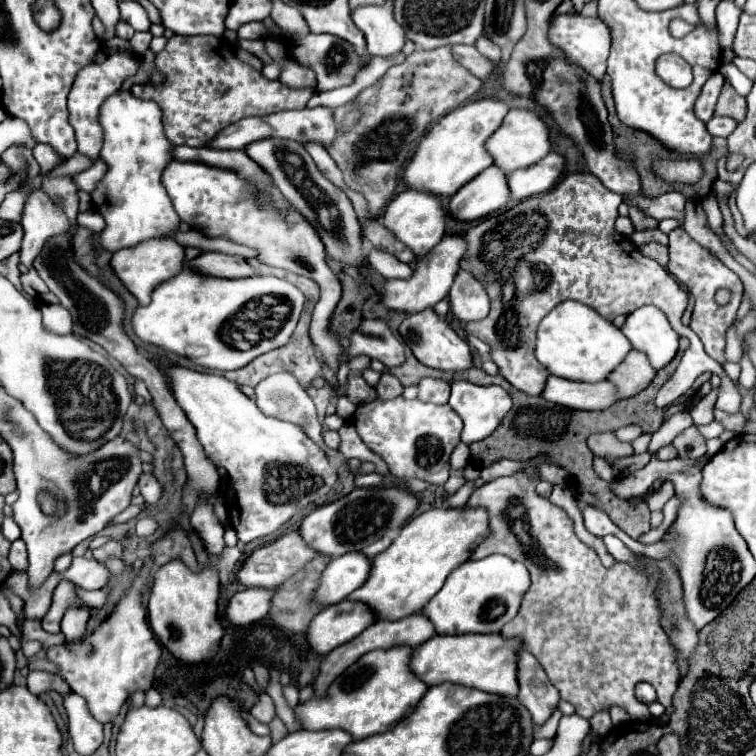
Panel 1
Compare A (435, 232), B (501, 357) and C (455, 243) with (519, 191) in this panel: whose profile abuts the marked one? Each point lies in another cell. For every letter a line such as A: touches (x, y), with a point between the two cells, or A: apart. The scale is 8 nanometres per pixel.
A: apart
B: touches (541, 193)
C: apart

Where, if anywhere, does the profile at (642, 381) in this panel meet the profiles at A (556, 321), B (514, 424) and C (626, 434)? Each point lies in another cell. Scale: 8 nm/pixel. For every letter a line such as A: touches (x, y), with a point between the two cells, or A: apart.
A: touches (619, 364)
B: touches (643, 389)
C: apart

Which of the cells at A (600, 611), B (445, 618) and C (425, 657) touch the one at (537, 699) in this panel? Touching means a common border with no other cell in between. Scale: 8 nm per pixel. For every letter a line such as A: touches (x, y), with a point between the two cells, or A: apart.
A: touches (544, 671)
B: apart
C: touches (516, 671)

